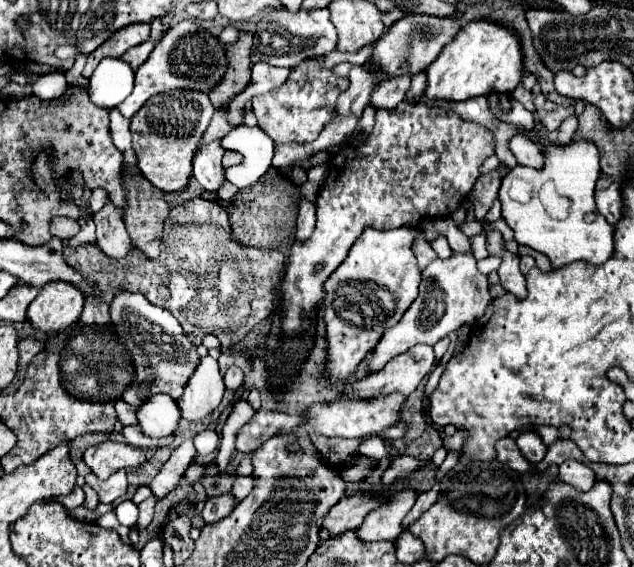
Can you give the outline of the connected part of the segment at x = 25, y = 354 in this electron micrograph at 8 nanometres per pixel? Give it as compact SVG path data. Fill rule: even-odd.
M24 338L20 342L20 364L28 364L38 352L42 352L42 340L36 340L36 338Z

